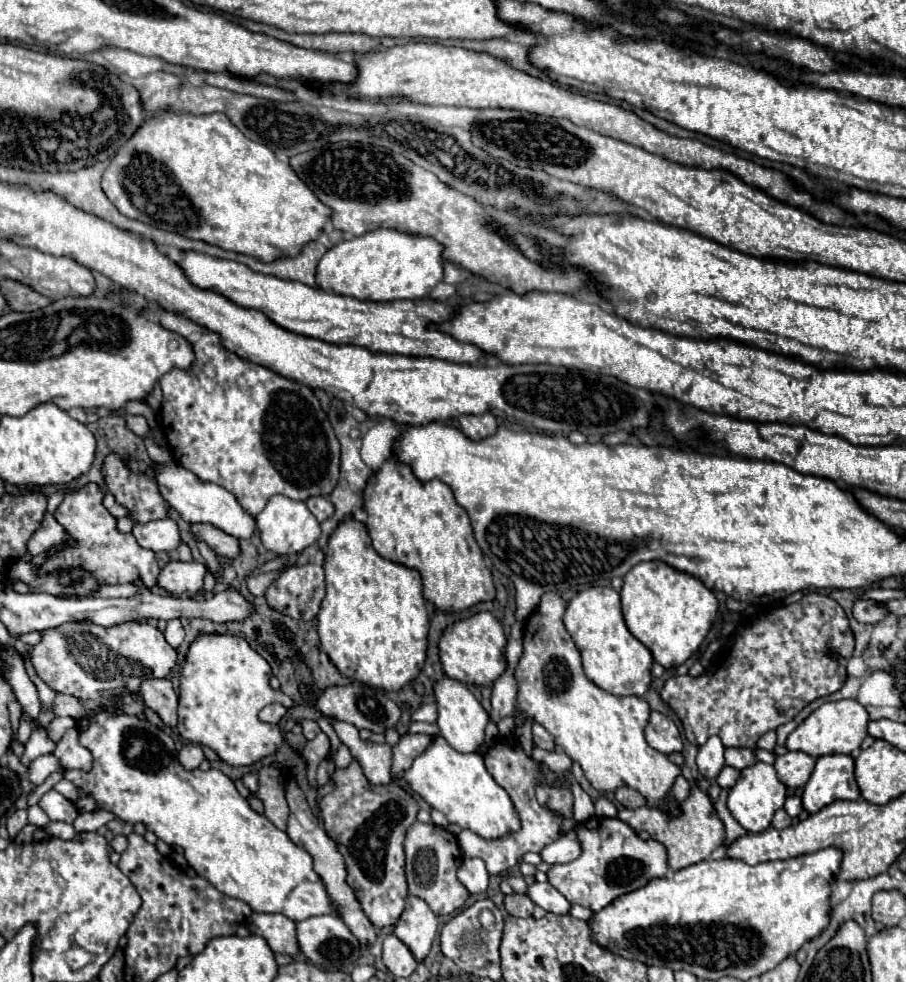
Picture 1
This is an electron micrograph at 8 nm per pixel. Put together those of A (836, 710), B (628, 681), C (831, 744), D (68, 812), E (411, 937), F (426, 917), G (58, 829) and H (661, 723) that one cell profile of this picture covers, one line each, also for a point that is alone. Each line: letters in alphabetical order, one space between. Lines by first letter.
A C
B
D
E F
G
H

